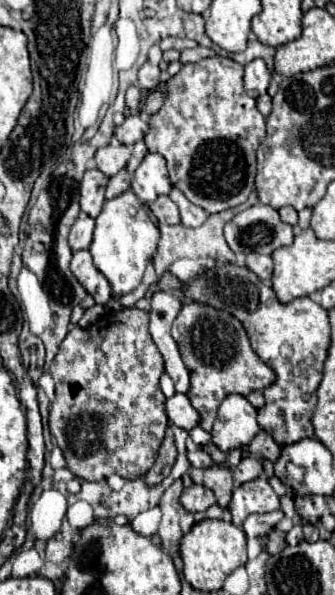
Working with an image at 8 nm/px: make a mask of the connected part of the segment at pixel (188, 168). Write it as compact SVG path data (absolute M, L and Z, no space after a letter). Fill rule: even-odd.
M216 55L196 63L186 63L174 77L168 79L162 107L148 119L150 129L144 137L148 151L160 153L168 161L172 185L206 213L220 213L236 207L244 203L254 189L256 149L266 135L266 125L256 101L246 95L242 77L244 67L226 57Z

